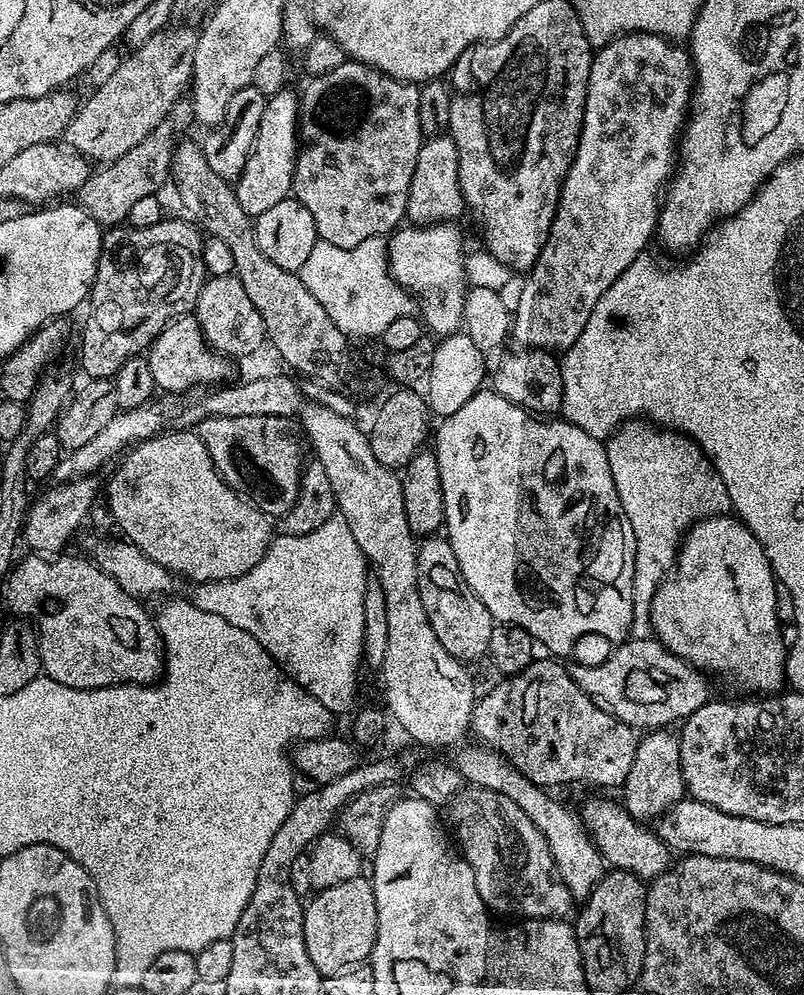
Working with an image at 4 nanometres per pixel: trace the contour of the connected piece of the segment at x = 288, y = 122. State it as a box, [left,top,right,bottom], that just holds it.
[234,90,300,218]

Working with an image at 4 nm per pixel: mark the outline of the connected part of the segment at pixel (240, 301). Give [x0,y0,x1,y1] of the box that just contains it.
[194,274,265,358]

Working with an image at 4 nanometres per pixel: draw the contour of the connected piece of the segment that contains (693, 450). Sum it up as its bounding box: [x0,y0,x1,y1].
[606,418,732,640]

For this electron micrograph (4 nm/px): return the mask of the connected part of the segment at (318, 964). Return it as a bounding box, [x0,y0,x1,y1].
[304,875,378,978]

